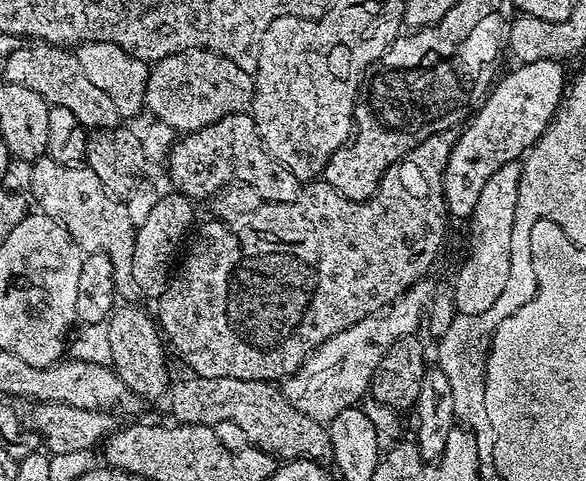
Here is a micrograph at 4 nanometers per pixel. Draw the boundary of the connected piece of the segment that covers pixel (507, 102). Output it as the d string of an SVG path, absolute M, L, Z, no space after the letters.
M555 59L516 65L509 75L501 74L495 80L474 114L463 124L464 132L457 134L444 170L444 200L453 220L467 220L474 213L474 205L490 175L506 162L519 160L552 124L566 93L564 67L563 62Z

